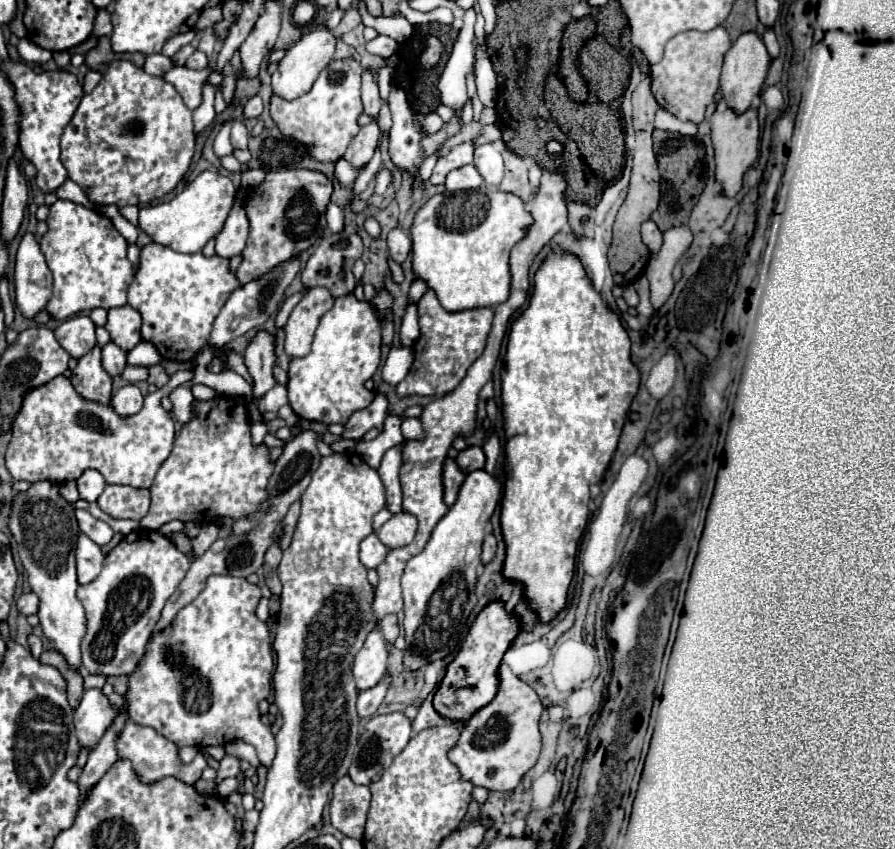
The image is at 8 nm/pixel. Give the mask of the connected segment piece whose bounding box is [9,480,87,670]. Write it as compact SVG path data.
M35 482L27 492L21 492L13 498L11 504L11 522L9 522L11 534L15 536L17 544L19 544L19 556L23 562L25 572L29 574L29 586L31 590L39 596L41 604L39 604L39 622L43 628L43 634L47 636L47 640L53 642L53 648L65 656L67 664L71 670L81 670L81 642L83 636L87 632L87 618L85 618L85 608L83 604L77 600L75 592L77 592L77 572L75 572L75 546L77 546L77 536L79 536L79 528L77 528L77 520L73 514L73 506L63 500L59 496L59 486L53 482Z

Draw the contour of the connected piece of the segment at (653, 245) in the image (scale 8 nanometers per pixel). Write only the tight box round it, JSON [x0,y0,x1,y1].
[641,220,661,254]

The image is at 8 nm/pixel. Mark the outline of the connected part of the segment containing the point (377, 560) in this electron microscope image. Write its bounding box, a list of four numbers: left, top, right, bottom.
[359,532,389,568]

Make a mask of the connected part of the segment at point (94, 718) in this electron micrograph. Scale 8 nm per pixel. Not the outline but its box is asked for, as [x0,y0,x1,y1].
[73,688,119,748]

